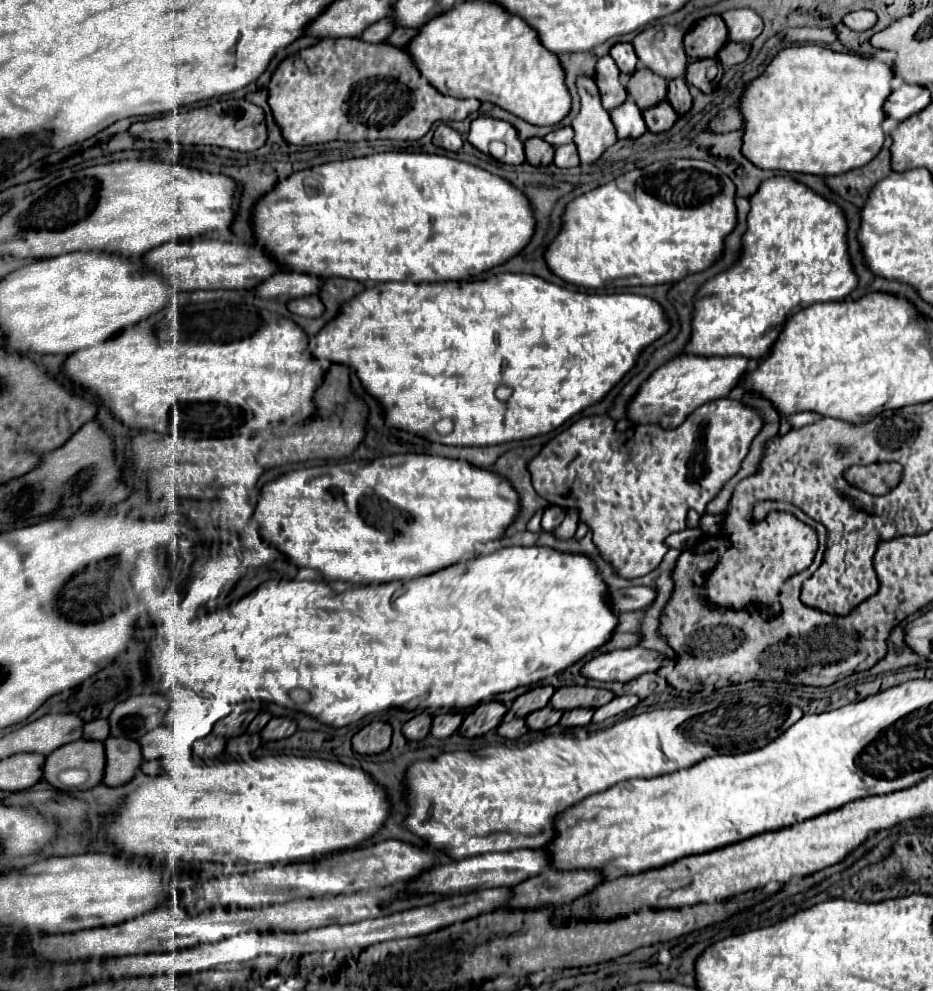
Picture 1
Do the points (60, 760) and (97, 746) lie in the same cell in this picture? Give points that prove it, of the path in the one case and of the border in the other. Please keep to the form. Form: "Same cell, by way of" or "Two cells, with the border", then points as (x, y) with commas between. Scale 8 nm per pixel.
Same cell, by way of (78, 758)

